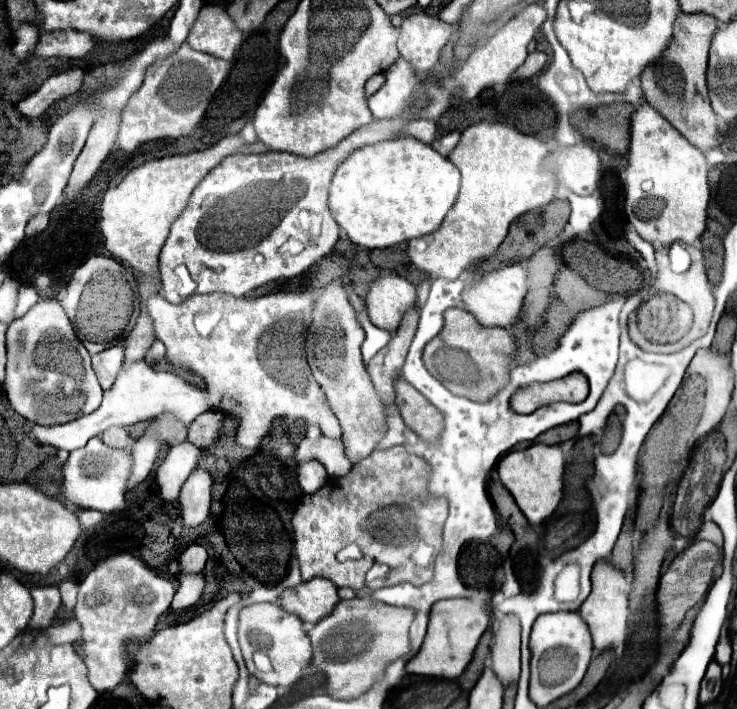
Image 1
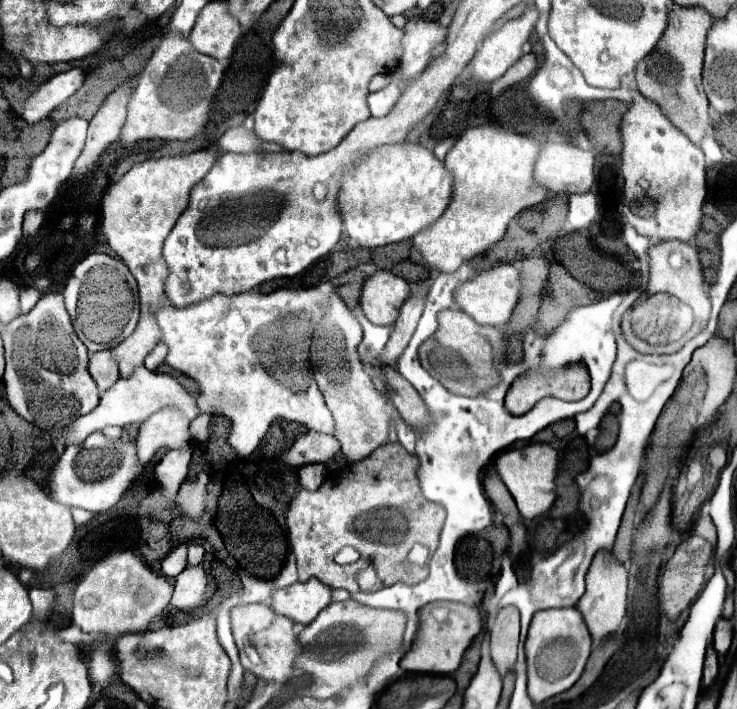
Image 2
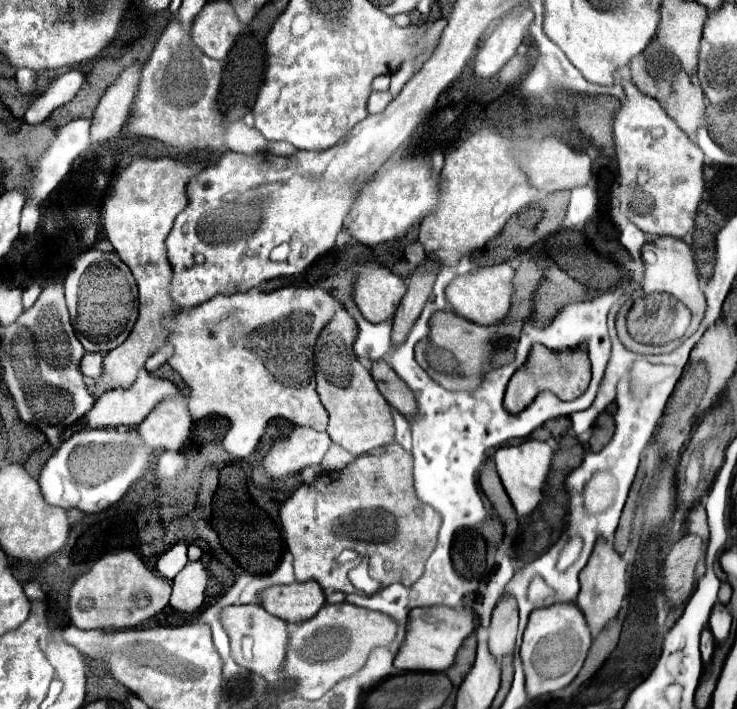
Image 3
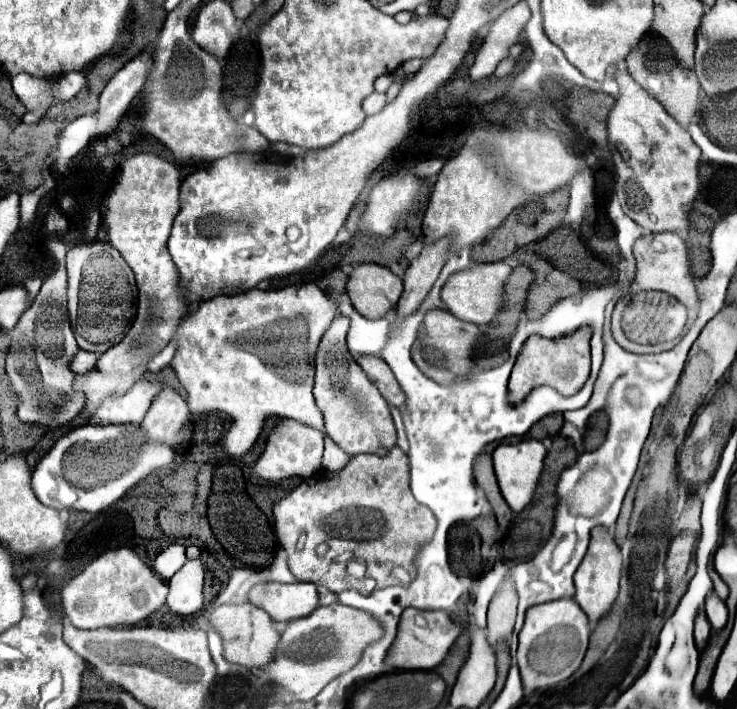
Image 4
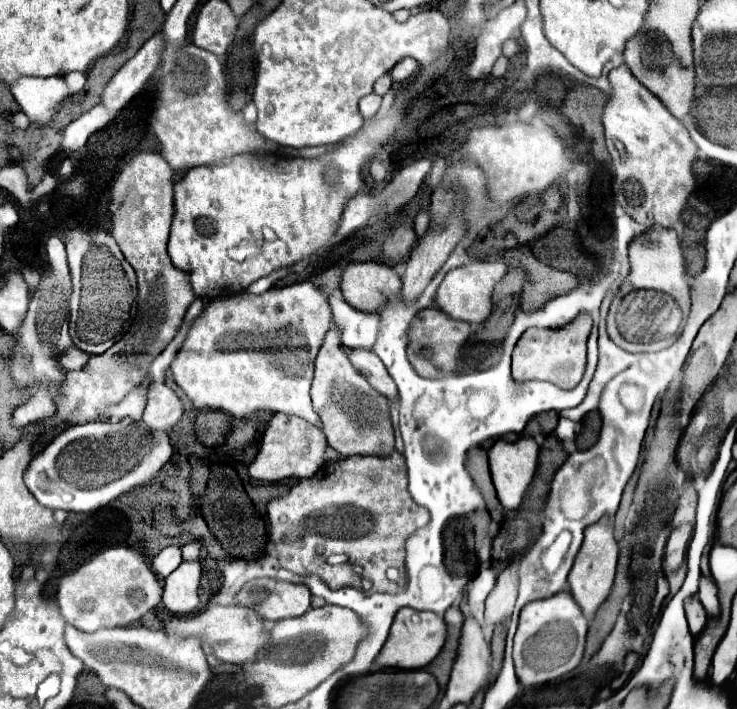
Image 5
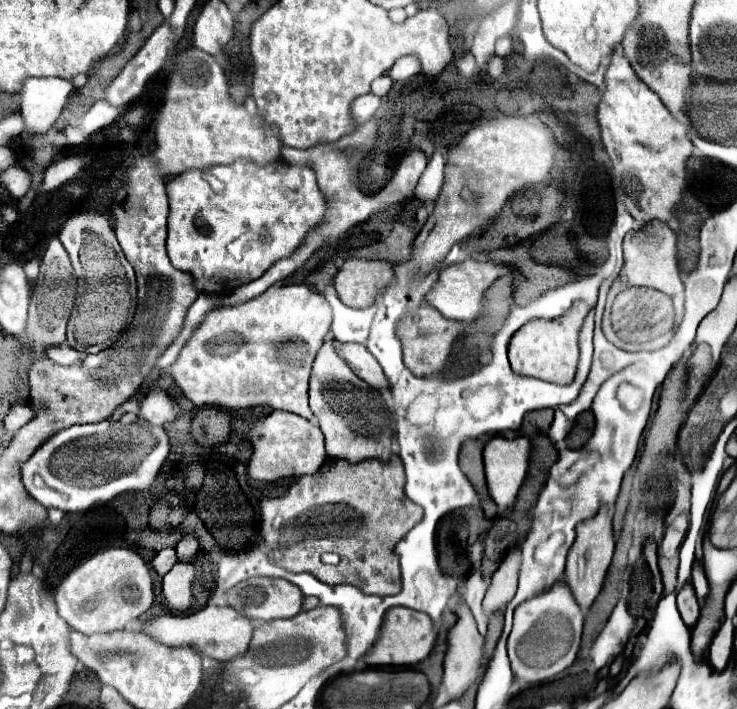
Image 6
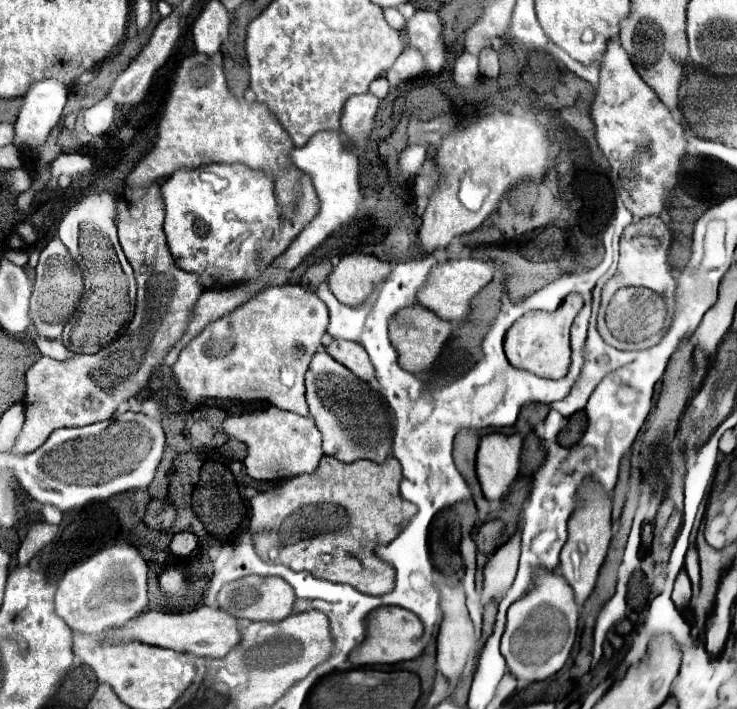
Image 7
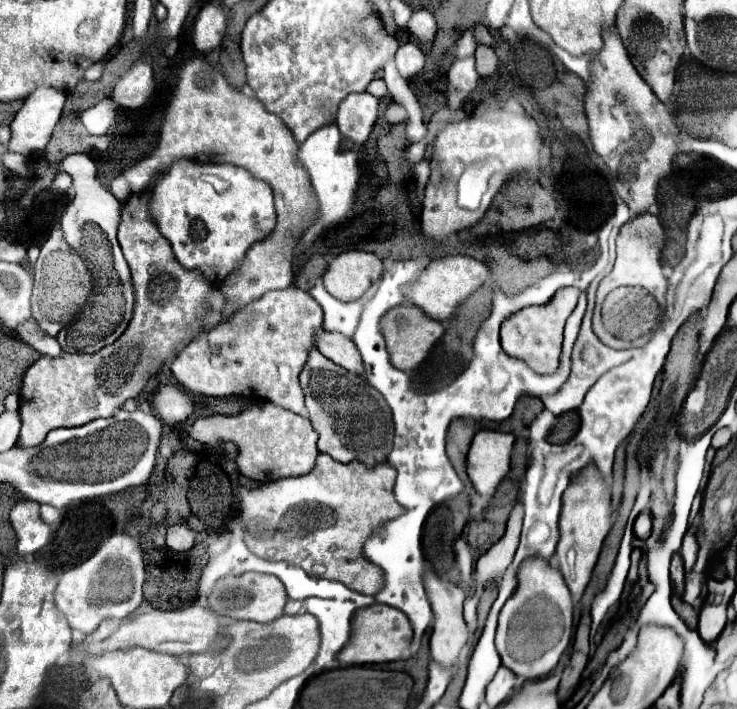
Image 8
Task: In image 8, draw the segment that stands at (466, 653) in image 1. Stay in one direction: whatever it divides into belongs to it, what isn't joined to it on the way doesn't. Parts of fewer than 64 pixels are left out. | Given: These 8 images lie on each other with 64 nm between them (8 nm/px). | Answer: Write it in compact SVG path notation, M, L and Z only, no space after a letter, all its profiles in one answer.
M372 604L372 606L356 610L350 620L350 626L352 626L350 640L336 656L336 660L342 666L380 664L380 662L398 660L400 654L408 650L410 640L412 640L412 628L408 624L408 618L400 610L392 606L384 606L384 604Z

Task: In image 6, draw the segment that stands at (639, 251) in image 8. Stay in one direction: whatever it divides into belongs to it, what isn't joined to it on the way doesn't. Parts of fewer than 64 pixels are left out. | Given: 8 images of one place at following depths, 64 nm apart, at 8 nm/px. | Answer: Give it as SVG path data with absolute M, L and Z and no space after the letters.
M652 220L640 230L632 230L624 238L624 266L618 276L618 280L612 284L608 292L608 302L614 300L614 296L630 286L648 286L656 288L674 300L674 308L678 314L682 314L682 302L684 302L684 286L678 274L678 262L676 262L676 234L666 226L666 222Z

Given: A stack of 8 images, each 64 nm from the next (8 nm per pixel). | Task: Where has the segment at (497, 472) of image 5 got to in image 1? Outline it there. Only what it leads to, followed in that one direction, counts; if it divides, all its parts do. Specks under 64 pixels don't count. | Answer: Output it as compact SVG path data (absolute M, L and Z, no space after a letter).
M534 444L526 450L512 450L498 462L498 476L508 492L514 496L518 508L528 518L530 524L544 522L562 500L562 474L564 474L564 454L560 446Z

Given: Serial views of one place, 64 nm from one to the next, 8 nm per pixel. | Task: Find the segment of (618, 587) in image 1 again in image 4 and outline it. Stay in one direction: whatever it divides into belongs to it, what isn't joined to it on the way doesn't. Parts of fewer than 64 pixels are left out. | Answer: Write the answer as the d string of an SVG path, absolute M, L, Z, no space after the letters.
M602 526L594 528L590 532L590 544L588 544L586 556L580 562L580 566L578 566L578 570L576 570L574 578L572 578L574 586L576 586L574 600L586 612L592 628L596 628L596 622L610 610L612 602L618 596L620 570L622 570L622 554L620 554L620 548L614 542L614 534L608 528L602 528Z

